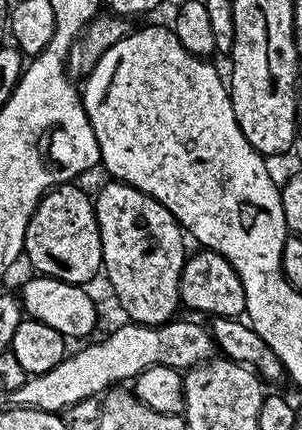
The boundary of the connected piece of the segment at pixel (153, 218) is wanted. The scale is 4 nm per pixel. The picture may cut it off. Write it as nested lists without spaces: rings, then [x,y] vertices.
[[[118,180],[108,181],[108,186],[94,195],[95,215],[101,232],[101,252],[103,253],[102,273],[107,274],[107,282],[119,301],[119,306],[128,315],[130,321],[142,326],[163,326],[176,317],[175,309],[180,309],[179,285],[183,264],[187,261],[188,251],[183,251],[185,231],[179,221],[153,196],[141,192]]]

